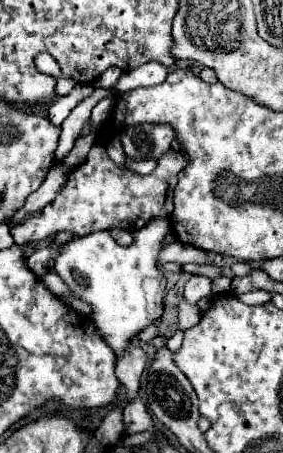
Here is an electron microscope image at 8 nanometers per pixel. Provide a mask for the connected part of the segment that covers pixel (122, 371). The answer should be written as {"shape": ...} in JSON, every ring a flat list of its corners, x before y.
{"shape":[[139,345,129,347,127,355,117,361,115,375,119,377,121,385,125,387,125,393,127,393,127,397,129,397,129,401,133,401,133,399,137,397,139,377,141,377,143,369,145,369,145,363,147,363,145,351,143,351]]}

